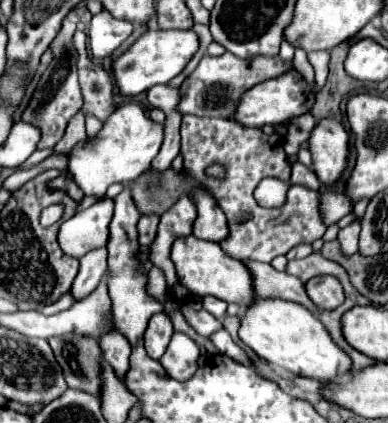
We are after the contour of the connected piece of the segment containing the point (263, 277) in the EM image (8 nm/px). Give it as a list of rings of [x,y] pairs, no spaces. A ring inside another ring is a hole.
[[[245,260],[245,264],[249,266],[249,270],[253,274],[257,296],[291,300],[291,302],[297,302],[297,304],[309,308],[315,316],[321,314],[321,310],[317,310],[317,306],[313,306],[313,302],[309,302],[309,298],[305,294],[305,284],[299,278],[289,276],[285,272],[277,272],[271,264],[253,262],[253,260]]]

